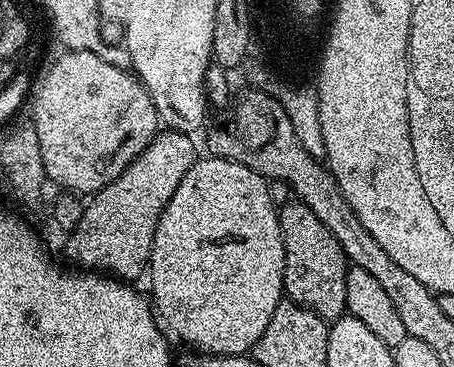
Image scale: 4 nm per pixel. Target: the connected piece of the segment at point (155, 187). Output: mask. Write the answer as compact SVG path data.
M157 131L146 150L114 182L91 193L82 210L82 222L67 233L68 245L64 248L77 269L107 274L125 282L136 282L147 273L158 218L162 218L166 202L174 198L178 182L186 178L186 170L198 159L192 138L186 132Z

